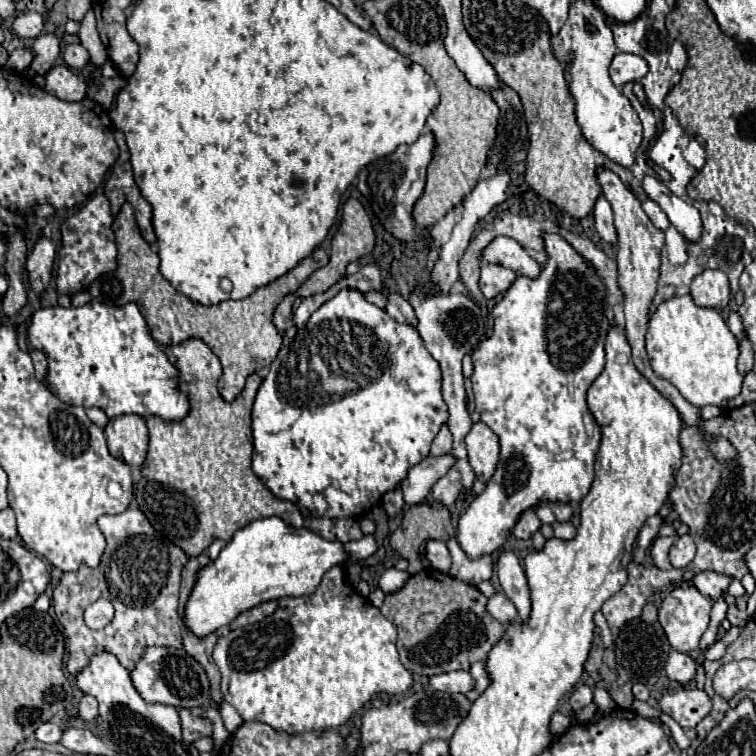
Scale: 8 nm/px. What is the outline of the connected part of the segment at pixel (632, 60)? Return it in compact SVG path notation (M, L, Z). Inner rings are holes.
M617 53L609 67L611 81L615 83L617 89L621 89L625 83L641 81L647 71L649 71L647 61L639 55L631 55L631 53Z

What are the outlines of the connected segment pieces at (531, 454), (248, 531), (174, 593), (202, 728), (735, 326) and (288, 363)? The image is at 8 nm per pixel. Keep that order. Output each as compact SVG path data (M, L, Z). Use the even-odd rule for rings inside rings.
M545 235L545 251L549 255L549 261L545 265L545 269L541 271L541 275L537 279L527 279L527 277L517 277L515 283L507 289L507 293L501 297L501 301L493 307L493 319L495 319L495 327L493 327L493 335L485 341L481 341L477 345L477 349L473 351L473 393L475 393L475 407L481 413L481 421L487 423L493 433L499 437L501 441L501 457L497 463L497 471L491 477L491 481L487 483L485 491L481 495L477 495L471 505L467 507L465 515L459 519L457 525L457 541L463 547L463 551L469 557L479 557L479 555L489 555L499 551L505 541L511 537L511 531L515 527L515 523L519 521L519 517L529 511L535 509L543 499L545 501L553 501L553 503L579 503L585 493L589 491L589 483L593 481L593 463L595 463L595 453L599 449L599 441L601 441L601 429L597 425L597 421L593 419L591 411L587 409L587 401L585 401L585 393L589 389L589 385L595 381L595 377L603 371L605 365L605 333L609 329L609 319L613 319L613 311L611 307L605 303L605 287L599 281L599 277L595 275L595 271L591 267L585 265L585 261L575 253L575 249L561 239L559 235Z
M281 517L251 521L233 535L217 561L211 561L201 569L187 601L183 623L197 637L205 637L219 627L227 627L233 617L259 603L311 595L331 567L347 561L349 553L341 541L327 541L307 527L295 529Z
M127 509L119 515L103 515L99 517L99 529L107 539L107 549L97 569L79 569L77 573L63 573L59 585L53 591L53 609L65 627L69 639L69 661L67 671L77 675L85 669L87 661L103 651L113 653L125 669L135 669L147 647L181 647L181 619L177 615L179 605L179 585L181 585L181 571L189 557L181 553L171 541L165 541L147 521L147 517L139 509ZM99 597L105 597L115 607L113 621L99 631L93 631L83 621L83 611L95 603Z
M179 709L181 715L181 727L183 727L183 737L189 743L195 743L201 737L209 737L211 735L211 723L203 717L195 717L191 715L191 711L187 709Z
M737 311L729 315L729 321L727 321L727 325L729 325L729 329L731 329L731 333L733 333L735 337L739 337L739 339L743 339L743 337L745 337L743 321L741 321L741 315L739 315Z
M341 289L333 299L323 303L307 321L307 325L297 329L297 335L289 345L283 345L279 355L269 367L269 375L261 383L255 405L253 405L253 439L255 439L255 449L253 449L253 471L255 475L269 487L269 491L279 497L293 501L297 505L303 505L307 509L315 509L317 515L325 517L355 517L379 503L379 499L387 493L393 491L401 481L407 477L407 471L421 463L429 455L431 441L439 433L441 425L447 423L449 413L447 405L441 395L441 383L443 383L443 373L439 363L431 357L427 351L419 331L409 325L409 323L399 323L391 319L383 309L367 303L363 299L361 291L355 289Z

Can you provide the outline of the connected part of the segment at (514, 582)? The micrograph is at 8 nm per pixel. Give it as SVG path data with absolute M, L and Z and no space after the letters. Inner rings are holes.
M507 551L499 557L497 575L499 575L499 583L505 595L515 603L519 611L519 619L525 623L531 615L531 597L529 597L529 585L525 581L525 573L515 553Z

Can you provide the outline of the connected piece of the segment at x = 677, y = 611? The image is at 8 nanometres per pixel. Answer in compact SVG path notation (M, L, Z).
M683 583L681 587L673 589L659 607L659 623L671 643L671 649L679 653L691 653L697 649L701 635L707 631L709 625L709 613L711 613L711 599L697 591L695 585Z

